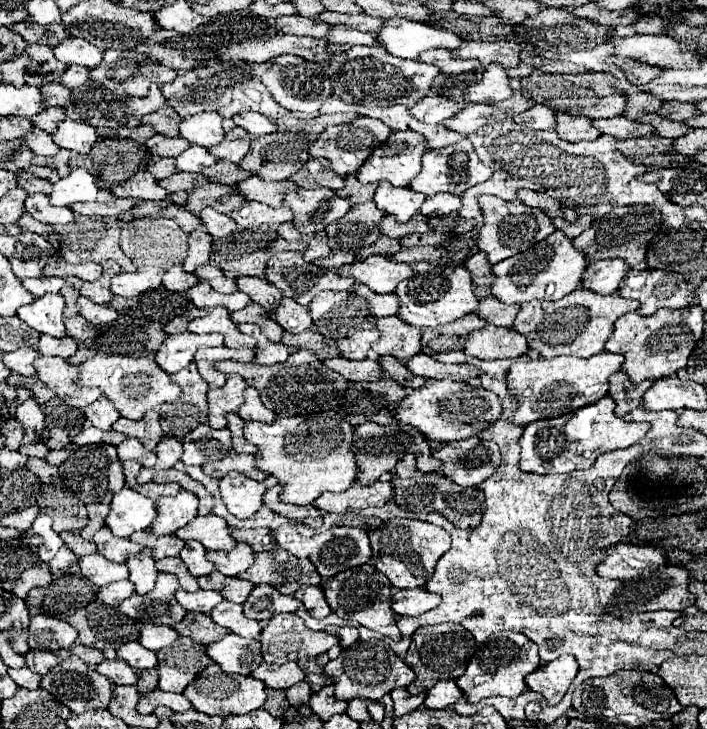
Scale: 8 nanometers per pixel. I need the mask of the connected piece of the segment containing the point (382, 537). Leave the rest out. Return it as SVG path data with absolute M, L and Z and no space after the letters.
M396 517L370 531L370 545L374 551L372 565L382 571L396 589L412 589L422 587L432 577L438 559L450 549L450 537L442 527L430 525L428 521Z

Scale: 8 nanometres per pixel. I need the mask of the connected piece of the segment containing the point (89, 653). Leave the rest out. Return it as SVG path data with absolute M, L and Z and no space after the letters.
M76 641L76 643L70 647L70 651L72 651L74 655L78 655L78 657L80 657L84 663L88 663L90 667L94 667L94 665L98 665L98 663L104 661L102 651L92 649L92 647L84 647L80 641Z

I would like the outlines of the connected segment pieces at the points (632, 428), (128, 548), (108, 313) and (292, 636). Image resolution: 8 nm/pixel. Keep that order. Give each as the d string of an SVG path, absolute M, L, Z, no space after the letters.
M604 397L602 401L586 405L568 415L530 423L520 437L520 445L522 445L520 469L538 475L570 473L574 469L588 469L602 453L626 449L638 443L648 433L650 423L624 421L622 417L614 415L614 407L616 407L614 399Z
M102 527L92 541L98 545L98 553L104 555L106 559L114 561L114 563L126 563L130 557L134 557L136 553L142 551L140 545L132 543L130 539L120 539L116 537L108 527Z
M78 297L78 307L80 307L80 315L84 315L94 325L110 323L110 321L114 321L118 317L116 309L112 309L108 305L98 305L98 303L90 301L88 297Z
M278 613L270 621L266 621L266 625L264 625L258 639L262 643L264 661L266 663L276 663L276 665L284 665L286 661L298 661L302 657L314 657L314 655L326 653L334 645L338 645L338 639L328 635L326 631L308 629L306 623L296 613Z

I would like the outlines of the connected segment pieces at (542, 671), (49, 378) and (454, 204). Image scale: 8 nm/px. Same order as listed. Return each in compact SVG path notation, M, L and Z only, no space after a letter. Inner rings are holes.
M562 655L556 661L550 661L548 665L542 665L534 673L530 673L526 677L526 685L532 691L542 693L550 705L556 705L566 695L576 675L578 675L576 659L572 659L572 655Z
M62 357L36 359L36 377L44 381L68 405L84 409L102 397L102 391L78 385L78 375L78 365L72 365Z
M438 193L424 201L424 205L420 207L420 213L428 217L450 215L450 213L456 213L460 207L462 207L462 197L452 195L452 193Z

